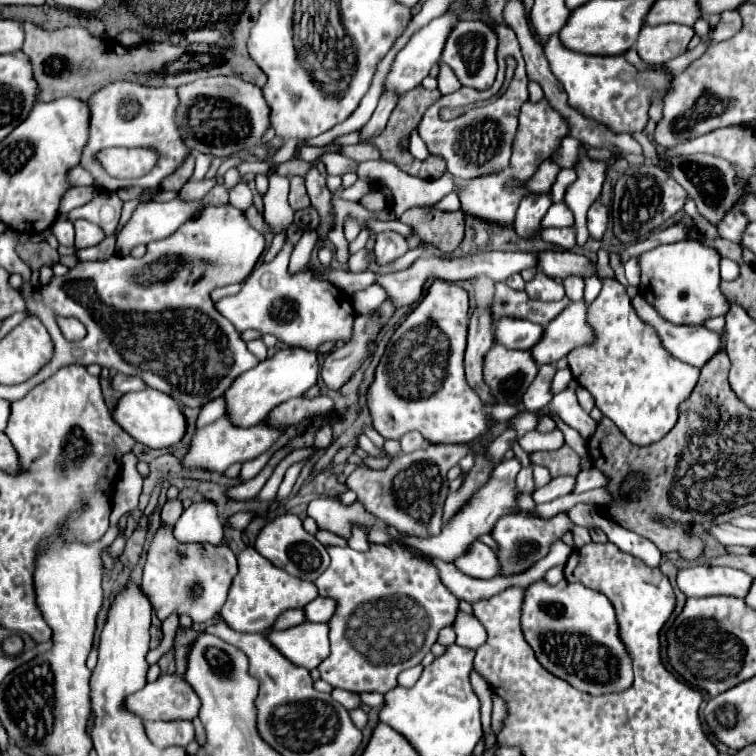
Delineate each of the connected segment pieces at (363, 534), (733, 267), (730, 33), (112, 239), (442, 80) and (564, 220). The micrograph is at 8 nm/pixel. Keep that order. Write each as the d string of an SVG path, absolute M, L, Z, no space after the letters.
M354 525L352 527L352 535L347 543L350 548L357 551L369 550L368 531L366 531L366 528Z
M722 259L720 263L720 277L724 281L732 281L740 275L740 265L736 265L736 261L730 261L730 259Z
M724 11L720 25L714 29L714 33L710 35L712 43L720 43L726 41L730 37L734 37L738 31L742 29L742 17L738 11Z
M111 235L94 247L78 249L76 256L79 261L104 261L116 251L116 236Z
M440 63L438 85L440 85L438 89L440 89L444 95L448 95L448 93L454 93L454 91L458 91L458 89L460 89L460 81L458 81L458 77L452 73L452 69L444 67L442 63Z
M566 203L550 205L548 213L542 219L542 227L574 227L574 215Z

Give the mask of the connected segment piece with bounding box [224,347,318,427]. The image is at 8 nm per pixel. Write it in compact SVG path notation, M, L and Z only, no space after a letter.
M282 349L274 357L268 357L254 369L244 371L234 379L230 389L226 391L226 415L236 427L254 427L266 419L266 415L278 407L280 403L302 397L310 387L318 381L318 361L316 353L308 353L304 349Z

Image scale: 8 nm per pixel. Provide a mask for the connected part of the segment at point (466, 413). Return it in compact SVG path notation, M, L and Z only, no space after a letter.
M434 279L428 293L416 309L396 327L386 351L376 367L374 381L366 393L366 405L372 415L374 429L384 439L400 439L410 431L418 431L430 443L468 443L484 431L484 405L464 377L464 349L468 329L468 293L456 283Z

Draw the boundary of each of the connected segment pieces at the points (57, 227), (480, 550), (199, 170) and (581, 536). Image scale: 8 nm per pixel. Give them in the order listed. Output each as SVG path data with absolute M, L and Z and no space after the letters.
M60 215L50 231L58 239L60 245L68 245L68 247L74 245L74 225L72 225L72 221L68 221L66 215Z
M476 541L476 545L472 545L472 549L466 553L466 557L458 557L454 565L462 573L476 577L476 579L492 579L502 573L498 555L482 541Z
M198 153L198 155L196 155L196 169L194 169L192 179L204 179L210 163L212 163L212 155L202 155L202 153Z
M575 526L571 533L573 536L574 545L577 549L592 541L589 530L585 527Z

